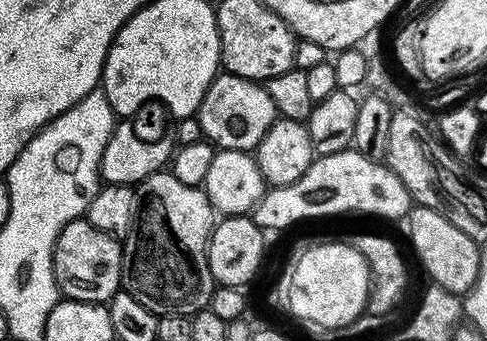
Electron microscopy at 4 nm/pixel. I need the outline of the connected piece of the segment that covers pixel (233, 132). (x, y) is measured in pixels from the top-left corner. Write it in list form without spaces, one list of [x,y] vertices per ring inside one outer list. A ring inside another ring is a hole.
[[[219,73],[214,76],[210,88],[204,93],[197,116],[203,136],[215,148],[250,153],[260,145],[264,133],[279,118],[279,113],[261,82]]]

